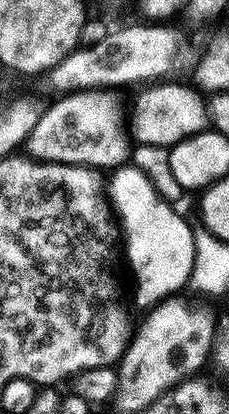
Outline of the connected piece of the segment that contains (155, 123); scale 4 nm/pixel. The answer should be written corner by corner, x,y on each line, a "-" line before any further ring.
155,84
147,88
135,100
135,109
129,112
129,132
140,144
152,144
170,149
171,145
181,142
185,138
195,136
199,132
208,131
209,117
207,114
207,100
202,91
194,87
186,88
183,84

